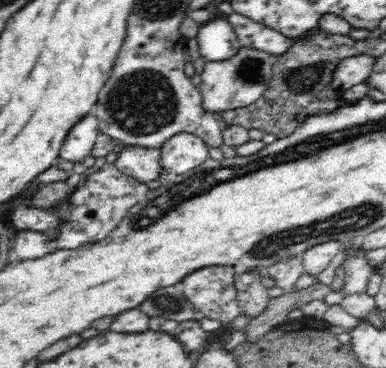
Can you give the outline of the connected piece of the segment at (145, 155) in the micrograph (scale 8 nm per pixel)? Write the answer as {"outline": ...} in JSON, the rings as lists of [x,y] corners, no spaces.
{"outline":[[[123,146],[113,163],[125,175],[149,183],[155,179],[160,167],[160,149],[143,146]]]}

